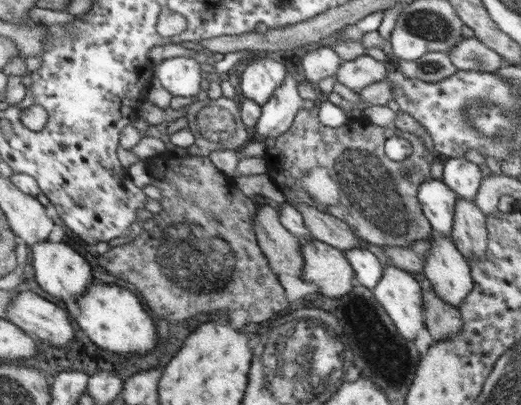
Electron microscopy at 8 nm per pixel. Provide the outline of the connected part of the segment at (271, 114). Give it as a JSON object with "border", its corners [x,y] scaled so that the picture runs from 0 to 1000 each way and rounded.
{"border":[[[551,180],[539,217],[503,262],[501,286],[489,311],[499,346],[507,348],[514,336],[534,338],[559,311],[570,274],[583,257],[572,210],[566,183]]]}

